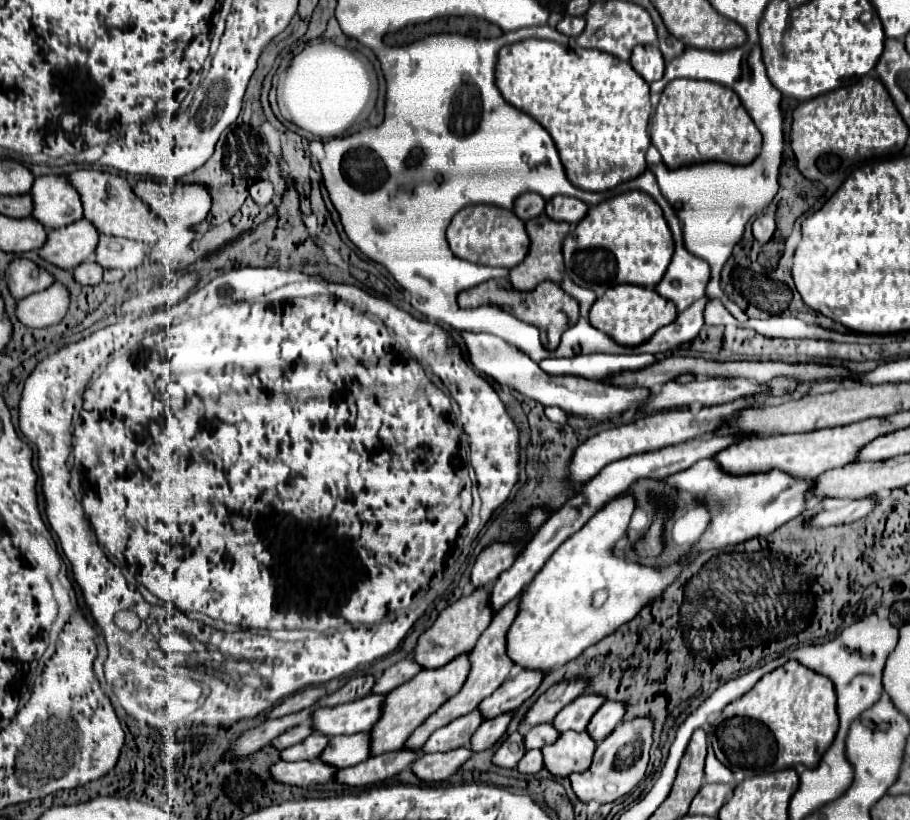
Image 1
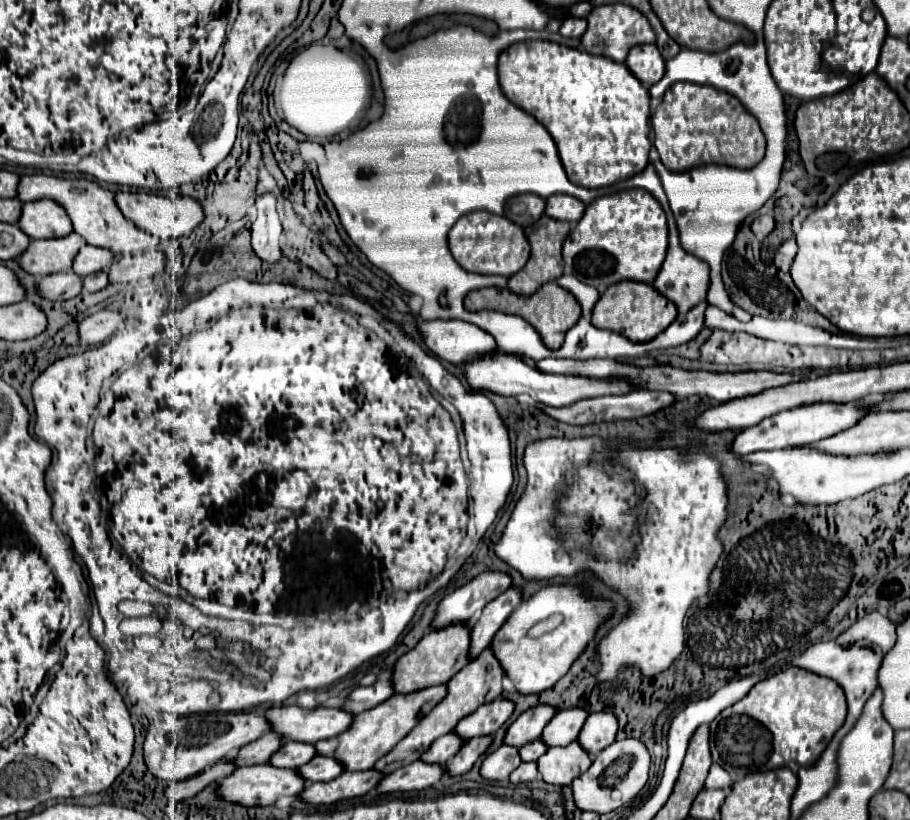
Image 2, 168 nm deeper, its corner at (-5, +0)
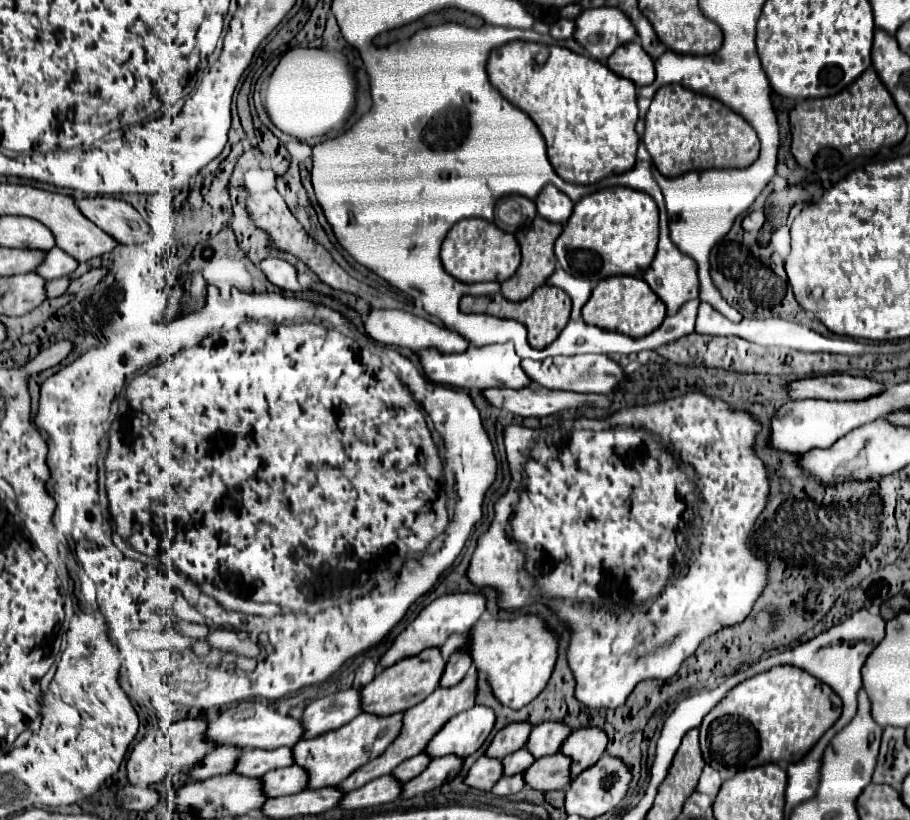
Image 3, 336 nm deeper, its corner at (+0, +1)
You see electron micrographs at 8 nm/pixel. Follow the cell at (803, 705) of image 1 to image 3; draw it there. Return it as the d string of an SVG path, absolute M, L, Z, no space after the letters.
M775 666L767 672L761 672L757 676L751 676L749 680L743 680L737 684L715 708L709 712L699 730L701 730L701 752L703 760L711 766L717 768L723 778L733 776L739 770L761 766L767 762L797 762L801 760L809 748L837 722L841 716L841 698L821 680L815 676L803 672L801 668L795 666Z

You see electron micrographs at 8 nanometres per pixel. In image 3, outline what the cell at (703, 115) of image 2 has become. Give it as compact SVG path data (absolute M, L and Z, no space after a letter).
M679 84L663 86L655 92L645 114L643 142L655 168L667 176L681 176L691 170L707 168L747 168L759 156L755 130L719 100L695 94Z

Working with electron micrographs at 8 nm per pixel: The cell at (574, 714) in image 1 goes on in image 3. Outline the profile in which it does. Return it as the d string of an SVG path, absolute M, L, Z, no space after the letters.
M539 724L531 730L531 736L525 744L525 748L533 754L533 758L543 758L557 754L563 740L569 736L569 728L565 724Z

